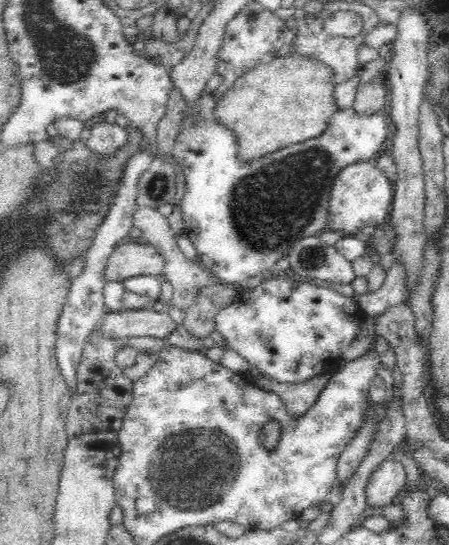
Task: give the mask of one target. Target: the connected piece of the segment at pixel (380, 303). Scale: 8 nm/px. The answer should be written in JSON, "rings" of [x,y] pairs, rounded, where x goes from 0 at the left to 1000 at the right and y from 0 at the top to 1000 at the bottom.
{"rings":[[[884,475],[875,479],[855,519],[840,532],[817,539],[786,539],[786,545],[820,580],[833,582],[864,561],[906,550],[911,536],[906,517],[911,517],[906,486],[893,475]]]}

